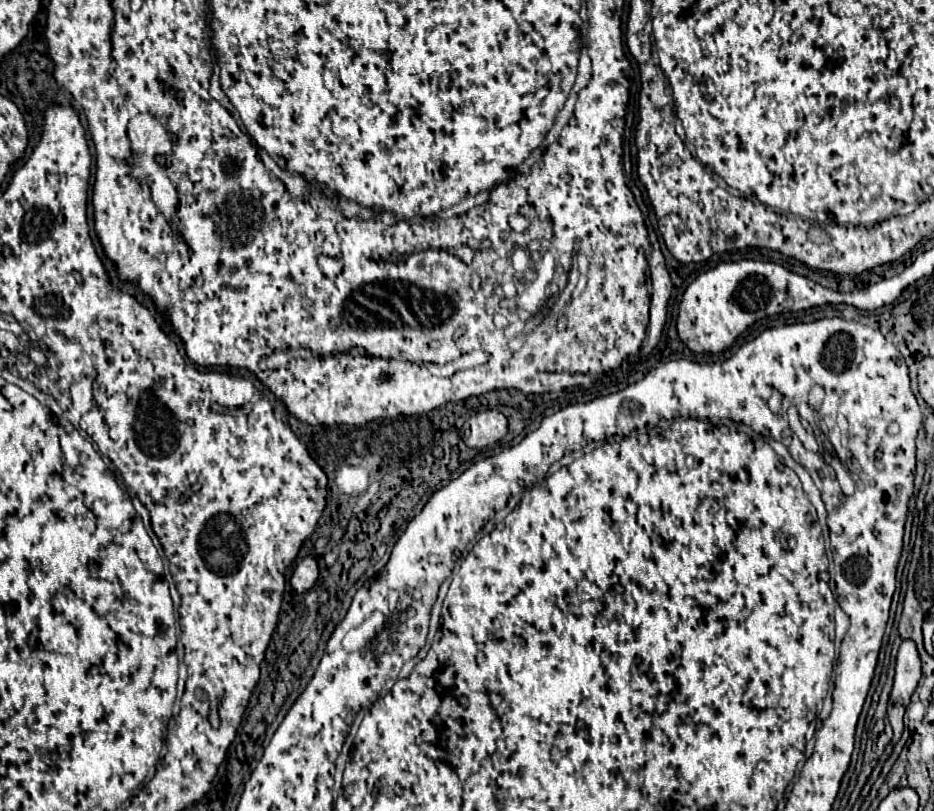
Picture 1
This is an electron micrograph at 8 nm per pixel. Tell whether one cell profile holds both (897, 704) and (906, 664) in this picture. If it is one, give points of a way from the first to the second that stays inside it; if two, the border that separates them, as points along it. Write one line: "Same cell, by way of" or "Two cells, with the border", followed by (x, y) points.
Same cell, by way of (901, 683)

